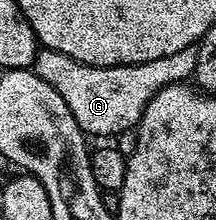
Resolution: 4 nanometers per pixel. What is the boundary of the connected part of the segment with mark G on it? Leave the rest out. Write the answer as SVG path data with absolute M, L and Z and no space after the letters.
M196 46L182 48L182 52L174 52L174 56L161 56L158 60L129 66L91 66L62 56L62 52L40 48L36 51L34 69L62 100L66 100L66 108L70 108L74 120L78 120L78 128L82 128L85 135L97 134L100 140L108 140L111 134L124 134L128 129L129 133L139 126L146 104L150 104L162 88L187 83L195 75L197 64Z

